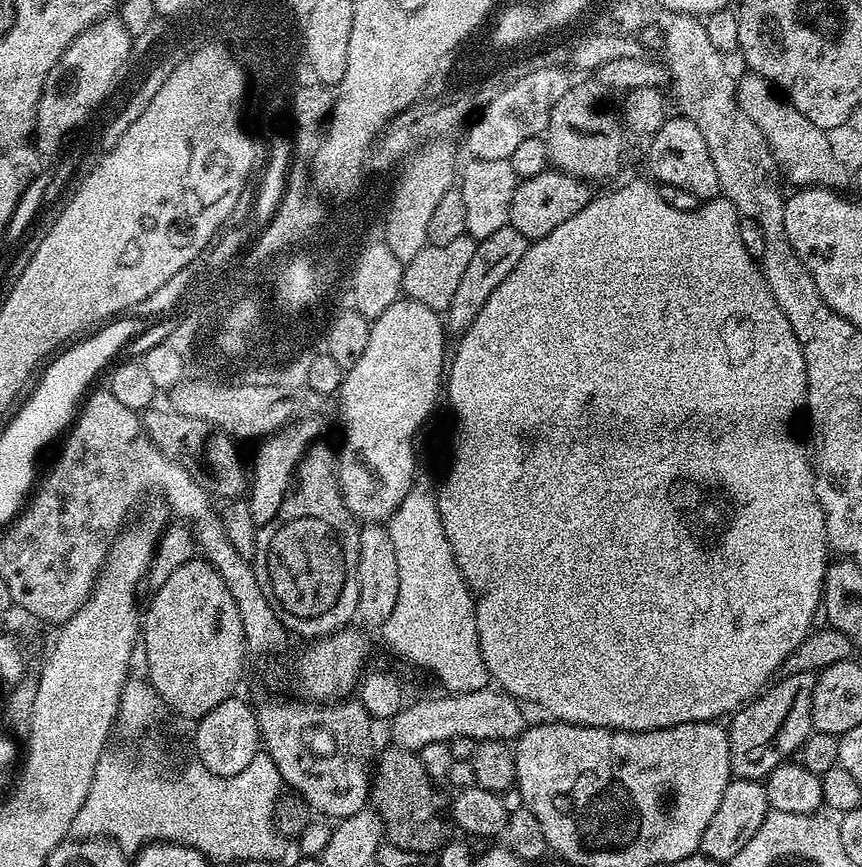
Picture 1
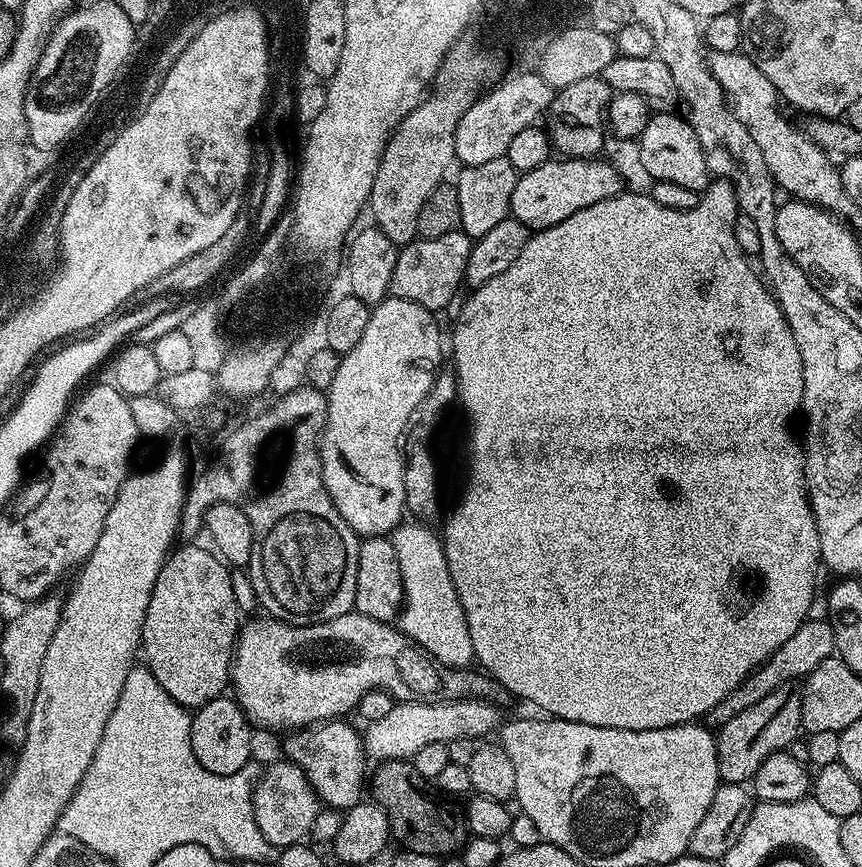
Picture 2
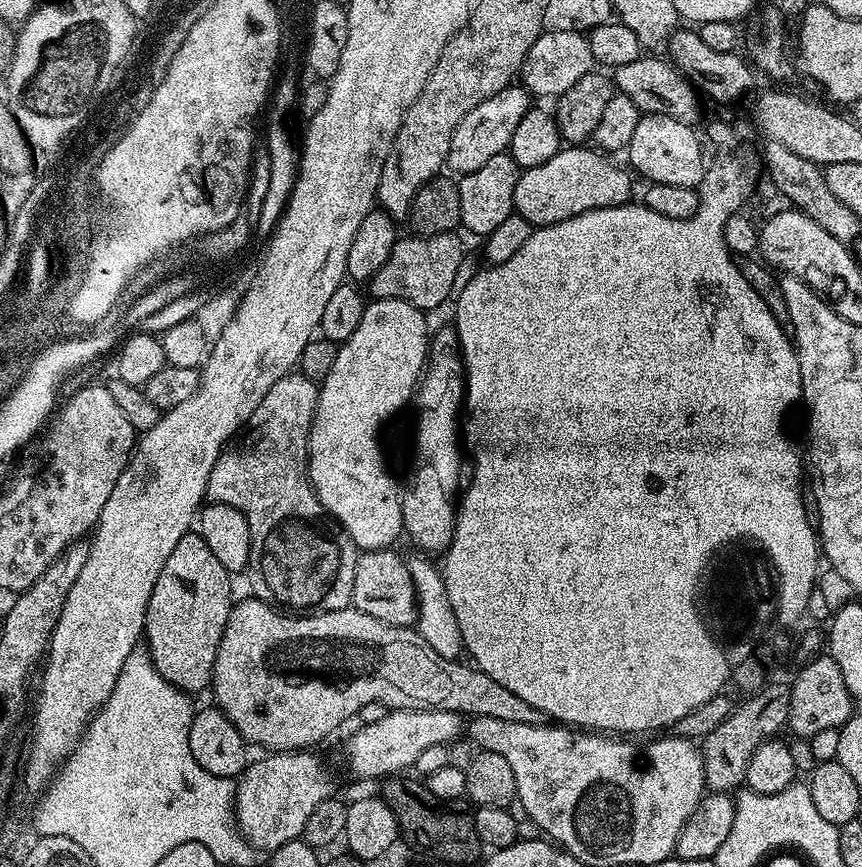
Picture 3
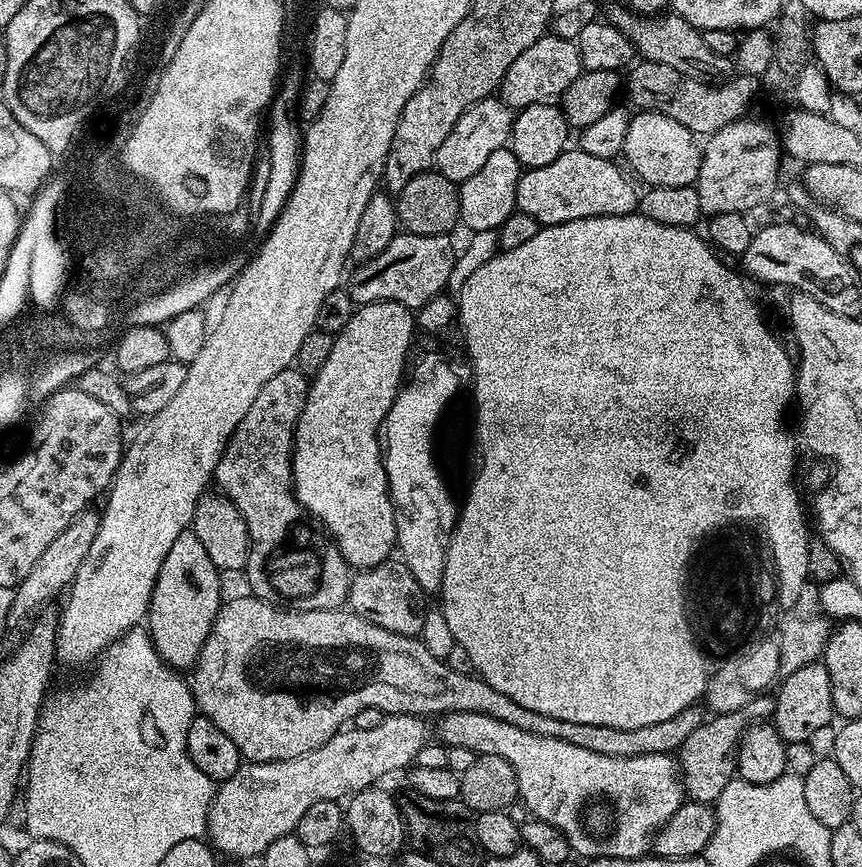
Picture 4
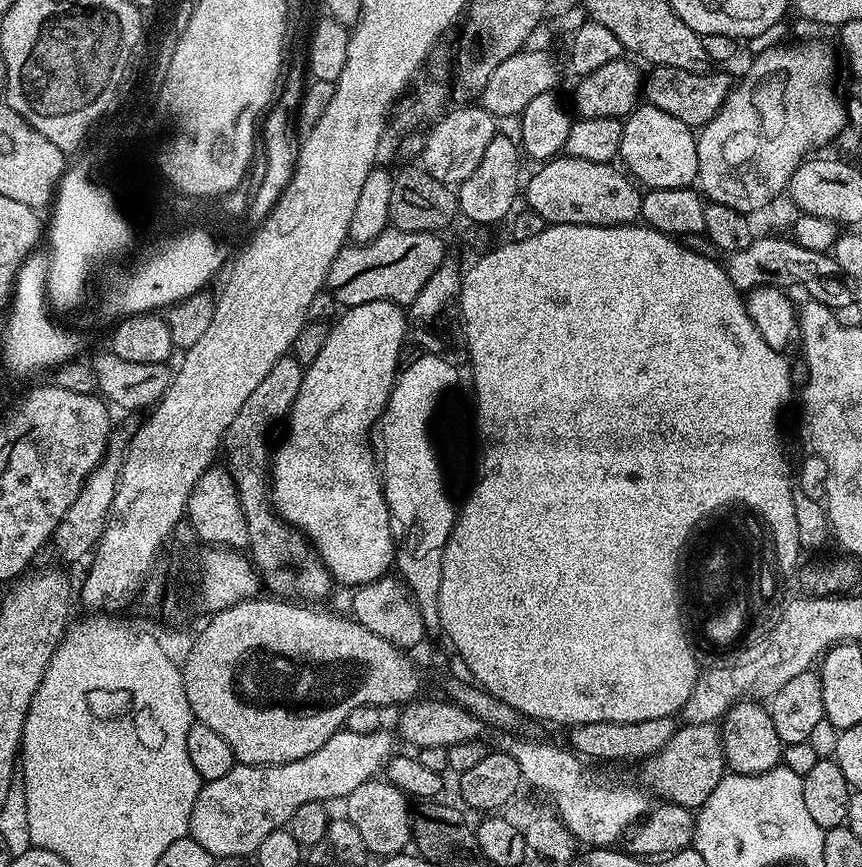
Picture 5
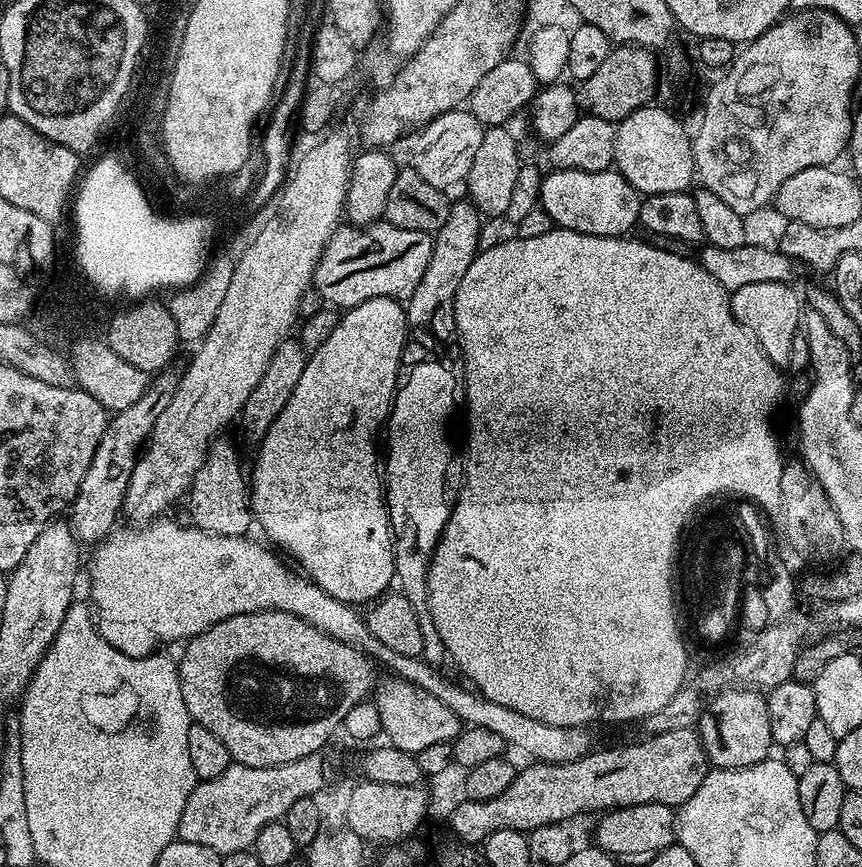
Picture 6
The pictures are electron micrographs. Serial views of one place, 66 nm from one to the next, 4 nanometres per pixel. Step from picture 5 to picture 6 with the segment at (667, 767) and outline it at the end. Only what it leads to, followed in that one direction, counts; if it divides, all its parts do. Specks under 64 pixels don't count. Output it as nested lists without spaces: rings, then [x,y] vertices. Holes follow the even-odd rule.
[[[695,727],[669,730],[657,736],[645,735],[637,744],[620,744],[617,748],[600,748],[588,751],[572,764],[529,763],[529,768],[521,767],[514,782],[498,798],[489,800],[469,800],[458,806],[451,814],[450,824],[455,839],[463,840],[473,846],[479,845],[494,830],[509,828],[529,834],[536,827],[547,824],[564,824],[571,816],[579,812],[604,814],[617,808],[629,808],[635,804],[665,804],[673,810],[694,798],[694,790],[702,786],[706,774],[710,771],[708,755],[700,741],[700,733]]]

